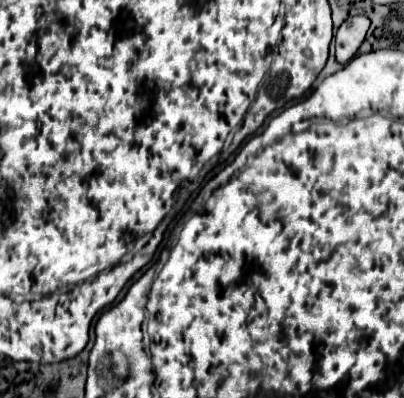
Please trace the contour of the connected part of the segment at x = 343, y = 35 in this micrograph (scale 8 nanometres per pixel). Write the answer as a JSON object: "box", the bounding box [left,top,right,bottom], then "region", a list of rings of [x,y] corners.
{"box":[334,16,370,64],"region":[[[352,16],[342,22],[334,38],[336,40],[336,60],[340,64],[348,64],[354,58],[360,44],[364,42],[368,28],[370,28],[370,20],[366,16]]]}

